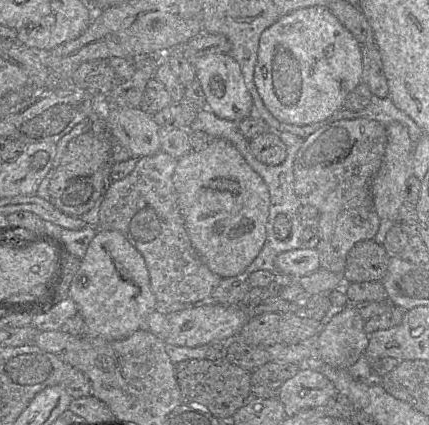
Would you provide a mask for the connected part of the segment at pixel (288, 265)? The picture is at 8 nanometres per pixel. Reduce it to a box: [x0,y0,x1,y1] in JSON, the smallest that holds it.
[275,247,321,278]

